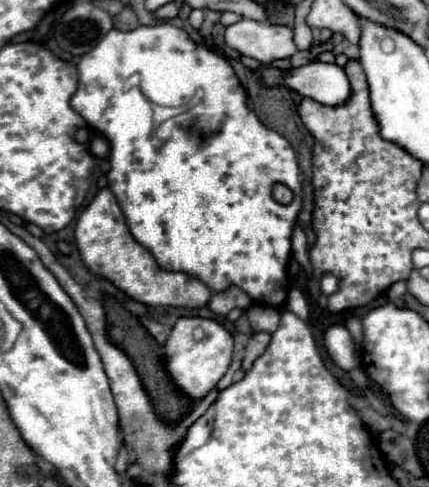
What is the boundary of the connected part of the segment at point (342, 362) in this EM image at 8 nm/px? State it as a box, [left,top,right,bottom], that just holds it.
[325,324,359,372]

